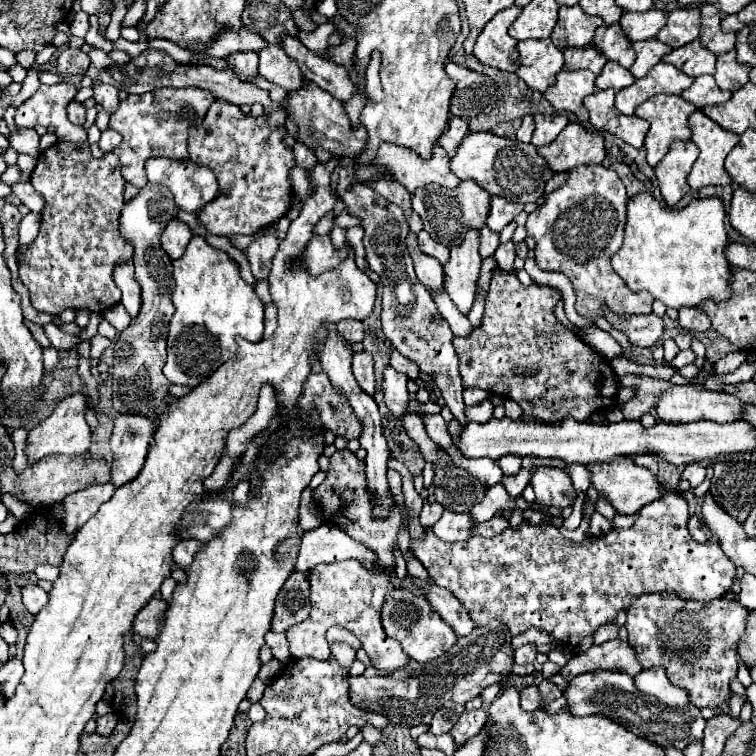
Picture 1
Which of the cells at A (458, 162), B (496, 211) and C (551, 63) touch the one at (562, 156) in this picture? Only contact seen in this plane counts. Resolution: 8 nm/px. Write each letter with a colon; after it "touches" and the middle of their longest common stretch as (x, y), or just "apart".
A: touches (545, 160)
B: apart
C: apart

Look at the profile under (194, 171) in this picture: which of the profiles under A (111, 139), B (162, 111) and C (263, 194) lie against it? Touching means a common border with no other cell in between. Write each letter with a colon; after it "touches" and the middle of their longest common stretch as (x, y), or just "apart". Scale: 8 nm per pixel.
A: apart
B: touches (160, 156)
C: touches (216, 179)

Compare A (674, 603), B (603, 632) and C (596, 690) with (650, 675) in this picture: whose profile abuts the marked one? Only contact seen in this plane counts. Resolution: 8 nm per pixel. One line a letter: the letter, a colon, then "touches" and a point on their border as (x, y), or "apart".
A: touches (670, 680)
B: apart
C: touches (655, 697)

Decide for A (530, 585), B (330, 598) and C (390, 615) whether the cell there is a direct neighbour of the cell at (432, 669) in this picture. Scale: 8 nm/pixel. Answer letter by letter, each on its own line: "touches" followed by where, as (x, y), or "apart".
A: touches (502, 621)
B: touches (390, 670)
C: touches (436, 658)

